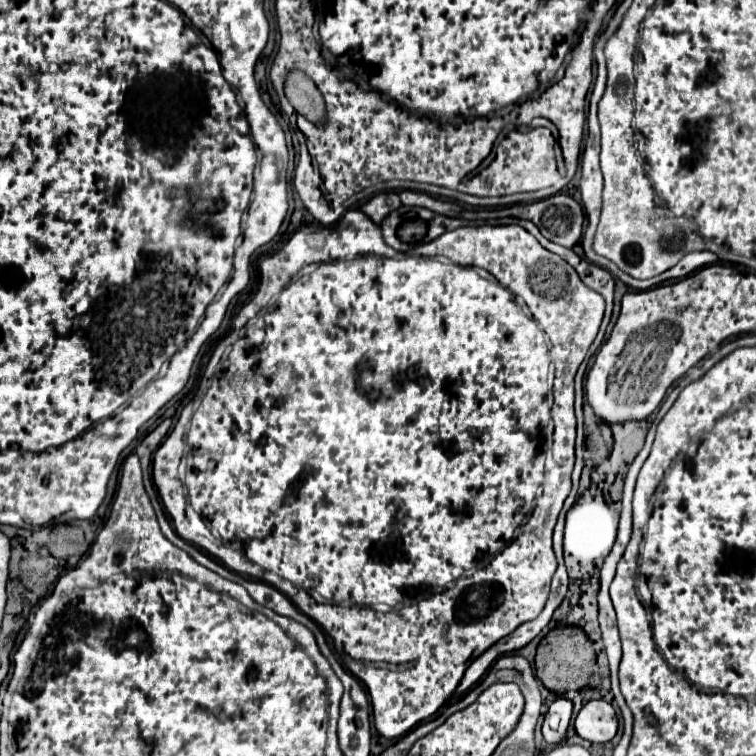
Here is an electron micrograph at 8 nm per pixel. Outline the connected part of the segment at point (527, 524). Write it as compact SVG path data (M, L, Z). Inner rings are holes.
M347 211L347 213L345 213L345 215L343 215L343 217L341 217L341 219L339 219L339 221L337 221L337 223L335 223L335 225L329 225L329 227L321 227L321 225L303 225L303 227L301 227L301 228L300 228L300 229L298 229L298 230L297 230L297 231L296 231L296 232L295 232L295 233L294 233L294 234L293 234L293 235L292 235L292 236L291 236L291 237L290 237L290 239L289 239L289 240L288 240L288 241L287 241L287 243L285 243L285 245L283 245L283 249L281 249L281 251L279 251L279 253L275 253L275 255L271 255L271 257L267 257L267 259L263 259L263 261L261 261L261 265L259 265L259 269L261 269L261 283L263 283L263 285L281 285L281 289L283 289L283 291L279 291L279 293L281 293L281 295L279 295L279 299L277 299L277 303L275 303L275 309L273 309L273 311L267 311L267 313L265 313L265 315L263 315L263 317L261 317L261 319L257 319L257 325L252 325L252 326L249 326L249 327L248 327L248 329L247 329L247 333L245 333L245 337L241 337L241 339L239 339L239 341L237 341L237 343L235 343L235 345L233 345L233 351L231 351L231 353L229 353L229 357L227 357L227 361L225 361L225 365L223 365L223 369L221 369L221 373L217 373L217 375L215 375L215 377L213 377L213 383L211 383L211 387L209 387L209 391L207 391L207 395L205 395L205 397L203 397L203 401L201 401L201 407L199 407L199 409L197 409L197 411L195 411L195 415L193 415L193 419L191 419L191 429L189 429L189 431L188 431L188 433L184 433L184 429L183 429L183 430L181 430L181 429L180 429L180 430L178 430L178 429L177 429L177 425L176 425L176 426L175 426L175 427L174 427L174 428L173 428L173 431L171 431L171 433L169 433L169 435L167 435L167 439L165 439L165 441L163 441L163 443L161 443L161 447L159 447L159 449L157 449L157 453L155 453L155 457L153 457L153 483L155 483L155 487L157 487L157 491L159 491L159 497L161 497L161 501L163 501L163 505L165 505L165 509L167 509L167 513L169 513L169 515L171 515L171 521L173 521L173 527L175 527L175 531L177 531L177 535L179 535L179 537L181 537L181 539L185 539L185 541L189 541L189 543L193 543L193 545L197 545L197 547L199 547L199 549L203 549L203 551L205 551L205 553L209 553L209 555L211 555L211 557L215 557L215 559L217 559L217 561L221 561L221 563L223 563L223 565L225 565L225 567L227 567L227 569L231 569L231 571L237 571L237 573L239 573L239 575L247 575L247 577L255 577L255 579L261 579L261 581L265 581L265 583L269 583L269 585L273 585L273 587L275 587L275 589L279 589L279 591L281 591L281 593L285 593L285 595L287 595L287 597L289 597L289 599L291 599L291 601L293 601L293 603L295 603L295 605L297 605L297 607L299 607L299 609L301 609L301 613L305 613L305 615L307 615L307 617L311 617L311 619L313 619L313 621L317 621L317 625L321 625L321 627L323 627L323 631L325 631L325 633L327 633L327 635L329 635L329 639L331 639L331 641L333 641L333 651L335 651L335 653L337 653L337 657L339 657L339 661L341 661L341 665L343 665L343 667L345 667L345 669L347 669L347 671L351 671L351 673L353 673L353 675L355 675L355 677L357 677L357 679L359 679L359 681L361 681L361 683L363 683L363 685L365 685L365 689L367 689L367 693L369 693L369 697L371 697L371 705L373 705L373 719L375 719L375 727L377 727L377 731L379 731L379 733L381 733L381 735L383 735L383 737L387 737L387 739L393 739L393 737L401 737L401 735L405 735L405 733L407 733L407 731L411 731L411 729L413 729L413 727L415 727L415 725L417 725L417 724L420 724L420 723L421 723L421 722L423 722L423 719L428 719L428 718L430 718L430 717L431 717L431 715L433 715L433 713L435 713L435 711L437 711L437 709L439 709L439 707L441 707L441 705L443 705L443 703L445 703L445 699L447 699L447 697L449 697L449 695L451 695L451 693L453 693L453 691L455 691L455 687L457 687L457 683L459 683L459 681L461 681L461 677L463 677L463 673L465 673L465 669L467 669L467 667L469 667L469 663L471 663L471 661L473 661L473 659L475 659L475 657L479 657L479 655L481 655L481 653L483 653L483 651L485 651L485 649L489 649L489 647L491 647L491 645L493 645L493 643L497 643L497 641L499 641L499 639L503 639L503 637L507 637L507 635L509 635L509 633L513 633L513 631L515 631L515 629L517 629L517 627L519 627L519 625L521 625L521 623L525 623L525 621L531 621L531 619L535 619L535 617L537 617L537 615L539 615L539 613L541 613L541 609L543 609L543 605L545 605L545 601L547 601L547 595L549 595L549 581L551 581L551 577L553 577L553 573L555 573L555 567L557 567L557 561L555 561L555 555L553 555L553 547L551 547L551 535L553 535L553 527L555 527L555 525L556 525L556 522L557 522L557 515L559 515L559 511L561 511L561 507L563 507L563 501L565 501L565 497L567 497L567 495L569 495L569 493L570 493L570 491L571 491L571 473L572 473L572 470L573 470L573 467L574 467L574 463L575 463L575 440L576 440L576 426L577 426L577 421L576 421L576 417L575 417L575 412L574 412L574 402L575 402L575 390L574 390L574 389L573 389L573 377L575 377L575 373L577 373L577 367L579 367L579 365L581 365L581 361L583 361L583 357L585 357L585 353L587 353L587 349L589 349L589 345L591 345L591 343L593 343L593 339L595 339L595 337L596 337L596 335L597 335L597 333L598 333L598 331L599 331L599 327L600 327L600 325L601 325L601 319L603 319L603 311L605 311L605 301L603 301L603 297L601 297L601 295L599 295L599 293L595 293L595 291L593 291L593 289L589 289L589 287L585 287L585 283L583 283L583 281L581 281L581 279L579 279L579 275L577 275L577 271L575 271L575 269L573 269L573 267L571 267L571 265L569 265L569 263L567 263L567 261L563 261L563 259L561 259L561 257L559 257L559 255L555 255L555 253L551 253L551 251L548 251L548 250L547 250L547 249L545 249L545 248L544 248L544 247L543 247L543 245L541 245L541 243L539 243L539 241L537 241L537 239L535 239L535 237L533 237L533 235L531 235L531 233L529 233L529 231L525 231L525 229L523 229L523 227L521 227L521 225L479 225L479 227L459 227L459 229L453 229L453 231L447 231L447 233L443 233L443 235L441 235L441 237L437 237L437 239L435 239L435 241L431 241L431 243L428 243L428 242L427 242L427 243L425 243L425 245L417 245L417 247L415 247L415 249L413 249L413 251L412 251L412 250L410 250L410 251L408 251L408 252L406 252L406 253L399 253L399 255L397 255L397 251L393 251L393 249L389 249L389 247L387 247L387 245L385 245L385 241L383 241L383 237L381 237L381 227L379 227L379 225L377 225L377 223L371 223L371 221L369 221L369 217L365 217L365 213L361 213L361 211ZM311 259L313 259L313 263L315 263L315 265L317 265L317 263L319 263L319 261L325 261L325 263L321 263L321 265L317 265L317 269L315 269L315 271L313 271L313 273L310 273L310 275L309 275L309 277L301 277L301 278L299 278L299 279L297 279L297 280L296 280L296 279L293 279L293 277L295 277L295 275L297 275L297 273L299 273L299 271L301 271L301 269L303 269L303 267L305 267L305 265L311 265L311 263L309 263L309 261L311 261ZM549 393L552 393L552 395L553 395L553 405L551 405L551 407L553 407L553 409L552 409L552 408L550 408L550 415L551 415L551 417L549 417ZM477 397L481 397L481 401L483 401L483 411L481 411L481 415L477 415ZM550 422L552 422L552 423L553 423L553 431L552 431L552 433L551 433L551 435L548 435L548 431L547 431L547 432L546 432L546 431L545 431L545 429L546 429L546 427L547 427L547 426L548 426L548 425L549 425L549 423L550 423ZM475 565L477 565L477 571L479 571L479 573L477 573L477 571L475 571L475 573L473 573L473 575L467 575L467 577L461 577L461 575L463 575L463 573L465 573L465 571L467 571L467 569L473 569L473 567L475 567ZM451 581L455 581L455 583L453 583L453 585L451 585L451 587L449 587L449 589L444 589L444 588L433 588L433 589L432 589L432 594L433 594L433 593L435 593L435 595L431 595L431 597L421 597L421 595L423 595L423 591L425 591L425 589L429 589L429 587L445 587L445 585L447 585L447 583L451 583ZM379 605L389 605L389 609L387 609L387 611L377 611L377 607L379 607Z

